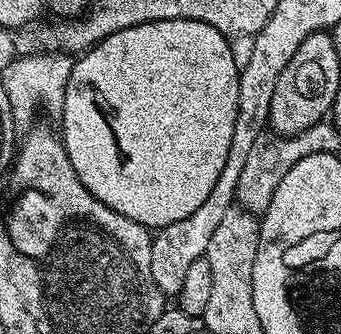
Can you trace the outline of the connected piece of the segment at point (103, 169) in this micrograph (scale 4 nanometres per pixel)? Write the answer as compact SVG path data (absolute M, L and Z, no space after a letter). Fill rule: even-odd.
M161 20L137 24L104 38L93 48L81 53L73 61L67 92L60 109L60 139L66 145L66 153L76 170L79 182L100 202L151 230L166 228L172 222L180 222L180 218L188 218L188 214L192 214L192 210L197 210L204 203L204 198L208 198L212 186L216 186L216 178L220 178L220 170L224 170L224 158L228 158L228 146L232 146L232 126L236 126L238 73L235 63L232 62L229 39L221 36L212 26L195 20Z

